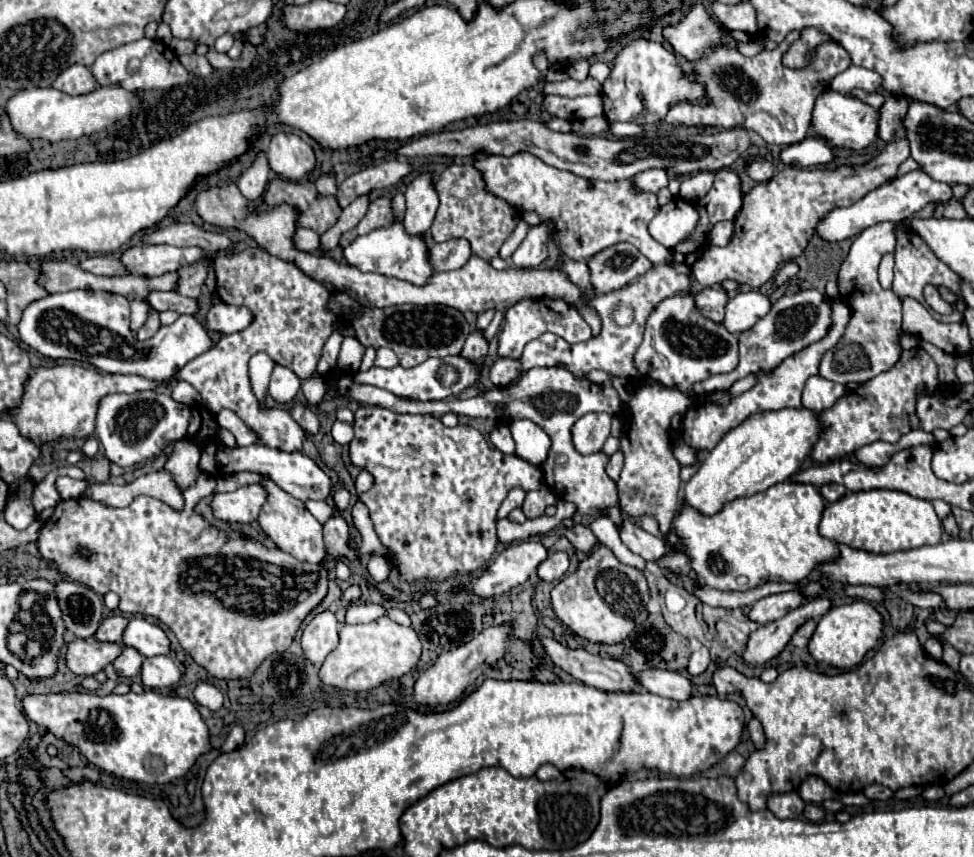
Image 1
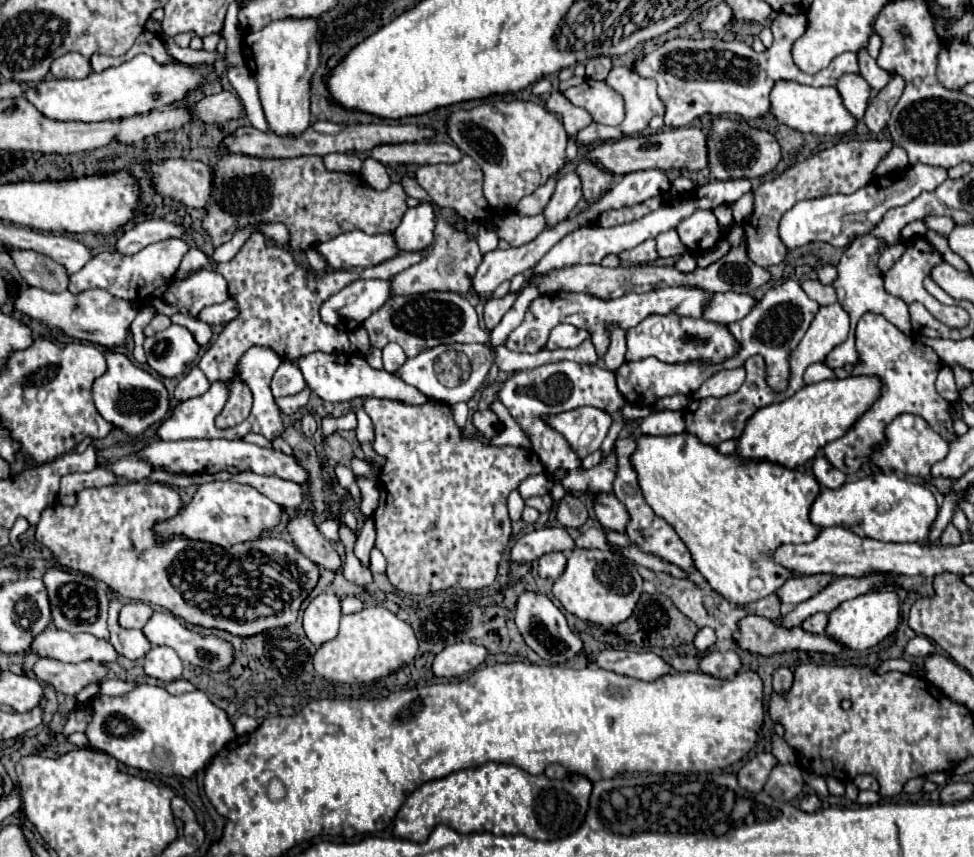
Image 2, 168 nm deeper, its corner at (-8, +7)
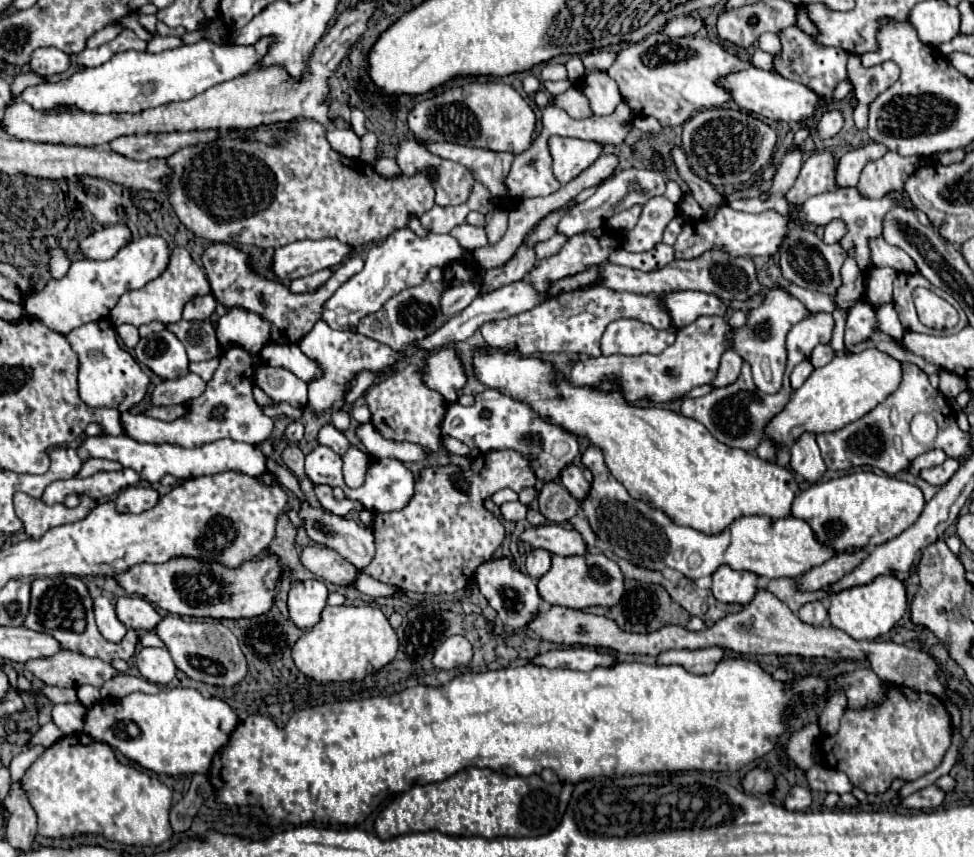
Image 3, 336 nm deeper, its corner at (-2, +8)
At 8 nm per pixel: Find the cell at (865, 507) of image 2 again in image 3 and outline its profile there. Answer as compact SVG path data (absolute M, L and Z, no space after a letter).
M860 471L830 481L818 481L800 491L792 503L792 517L806 521L820 543L842 553L846 549L876 547L898 537L920 517L922 509L924 497L916 485L890 475Z

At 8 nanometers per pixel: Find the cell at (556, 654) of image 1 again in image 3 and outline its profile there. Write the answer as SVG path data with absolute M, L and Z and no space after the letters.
M492 557L490 561L478 565L478 571L474 571L474 583L478 585L480 593L488 599L488 603L496 609L502 625L510 627L512 631L520 631L540 609L542 599L538 595L536 581L530 579L526 573L514 569L508 557Z

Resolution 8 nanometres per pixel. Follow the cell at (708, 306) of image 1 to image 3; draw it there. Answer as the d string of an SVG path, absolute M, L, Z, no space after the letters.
M596 285L590 289L562 293L554 299L548 299L534 309L500 319L490 321L480 327L484 341L490 347L512 347L522 355L534 353L580 353L588 357L598 357L600 353L600 337L608 323L616 319L638 319L642 323L652 325L654 329L670 329L670 315L662 307L662 303L654 295L634 295L624 291L612 291L604 285Z

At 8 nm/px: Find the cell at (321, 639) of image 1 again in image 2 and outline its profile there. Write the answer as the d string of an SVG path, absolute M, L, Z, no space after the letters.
M326 592L316 596L304 610L304 632L308 640L316 648L328 640L334 640L340 626L340 616L340 600L336 594Z

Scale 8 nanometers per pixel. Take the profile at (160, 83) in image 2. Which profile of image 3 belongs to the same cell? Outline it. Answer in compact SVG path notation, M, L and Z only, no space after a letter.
M258 39L250 47L236 43L212 43L198 41L192 45L180 45L176 49L166 49L162 53L138 53L124 51L114 55L114 59L74 73L70 79L60 83L40 83L36 87L26 87L20 93L20 99L32 105L38 111L50 111L56 107L76 107L86 113L138 113L142 109L166 105L172 101L186 101L198 93L204 93L208 87L222 81L230 81L254 69L258 59L266 55L272 39Z

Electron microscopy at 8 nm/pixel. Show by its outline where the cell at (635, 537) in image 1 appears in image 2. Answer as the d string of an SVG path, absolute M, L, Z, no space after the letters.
M614 494L598 496L594 510L600 524L608 530L624 532L624 528L628 526L628 512L624 512L624 504L620 504L620 500L616 500Z

